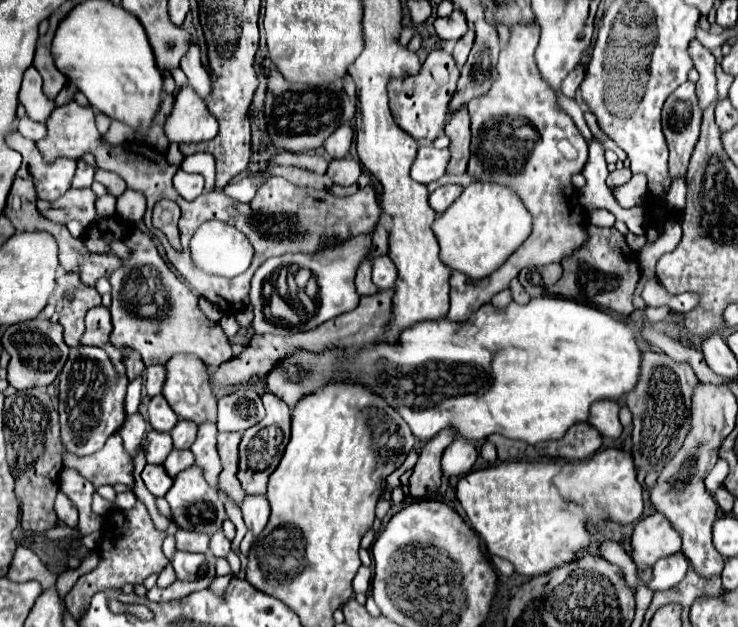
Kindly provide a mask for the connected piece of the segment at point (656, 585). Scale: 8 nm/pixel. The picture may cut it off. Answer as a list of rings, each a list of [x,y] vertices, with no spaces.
[[[679,552],[669,558],[661,558],[653,566],[653,574],[649,580],[649,590],[655,594],[655,590],[669,590],[677,586],[687,572],[687,558]]]

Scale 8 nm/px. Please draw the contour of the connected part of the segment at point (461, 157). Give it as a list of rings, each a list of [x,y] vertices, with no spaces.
[[[467,106],[457,110],[457,114],[451,114],[445,134],[451,138],[451,160],[449,160],[449,172],[461,174],[467,170],[467,162],[471,156],[469,144],[471,144],[471,126],[469,126],[469,112]]]

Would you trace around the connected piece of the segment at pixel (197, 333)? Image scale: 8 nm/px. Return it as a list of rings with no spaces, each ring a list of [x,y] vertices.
[[[133,228],[123,238],[123,242],[129,248],[129,258],[123,260],[123,264],[109,276],[109,282],[113,286],[113,346],[117,346],[121,352],[137,350],[145,366],[165,364],[169,356],[179,352],[195,354],[203,360],[205,366],[211,368],[217,368],[223,362],[231,360],[233,348],[223,328],[205,318],[191,288],[173,274],[163,258],[159,260],[159,252],[151,236],[141,232],[139,228]]]

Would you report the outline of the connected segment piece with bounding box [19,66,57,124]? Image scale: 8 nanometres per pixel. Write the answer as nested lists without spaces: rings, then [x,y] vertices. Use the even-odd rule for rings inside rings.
[[[31,66],[25,70],[23,76],[23,84],[21,84],[21,92],[19,92],[19,102],[23,104],[27,116],[35,122],[47,122],[49,114],[57,108],[55,100],[47,98],[43,92],[43,80],[39,76],[39,72]]]

